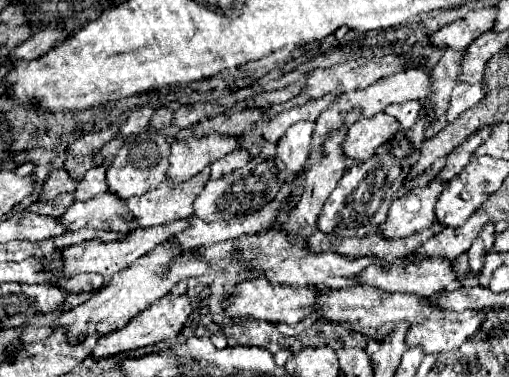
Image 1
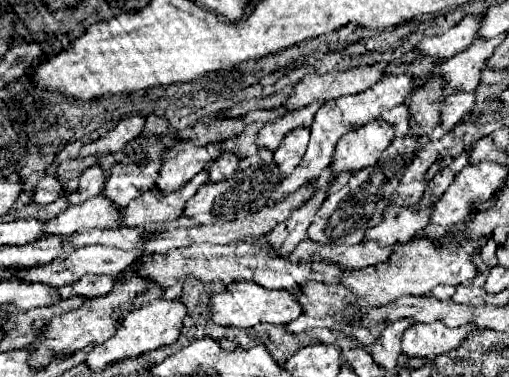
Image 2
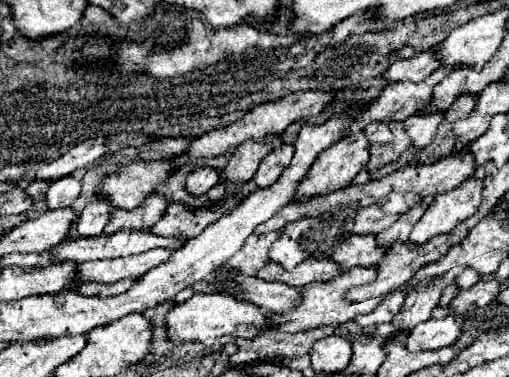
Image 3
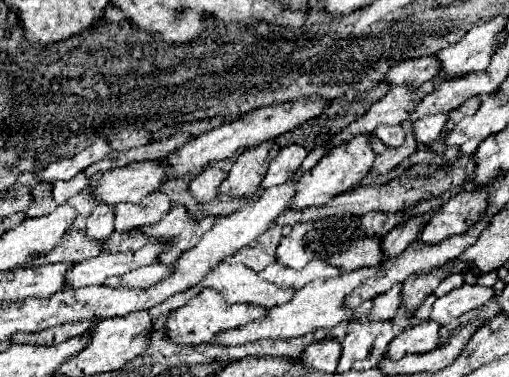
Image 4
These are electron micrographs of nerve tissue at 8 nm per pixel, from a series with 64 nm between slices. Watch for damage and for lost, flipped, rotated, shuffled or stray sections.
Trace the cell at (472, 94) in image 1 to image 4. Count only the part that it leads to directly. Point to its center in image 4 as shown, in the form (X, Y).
(428, 130)

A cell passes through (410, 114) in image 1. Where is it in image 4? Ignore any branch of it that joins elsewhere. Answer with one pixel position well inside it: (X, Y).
(394, 136)

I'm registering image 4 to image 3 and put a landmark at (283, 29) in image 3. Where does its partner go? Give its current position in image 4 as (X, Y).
(296, 24)

